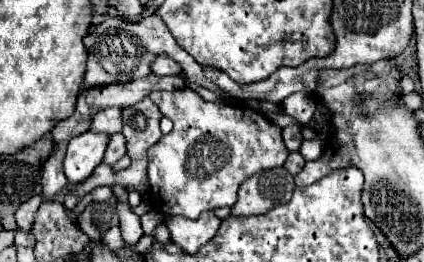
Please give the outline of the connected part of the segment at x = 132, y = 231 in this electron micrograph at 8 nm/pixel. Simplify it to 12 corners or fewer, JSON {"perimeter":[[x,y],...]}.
{"perimeter":[[117,198],[123,240],[129,246],[143,236],[139,216]]}

